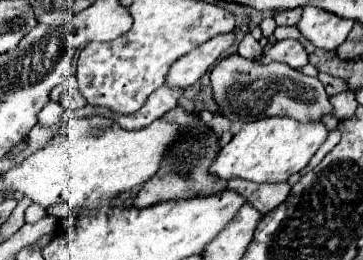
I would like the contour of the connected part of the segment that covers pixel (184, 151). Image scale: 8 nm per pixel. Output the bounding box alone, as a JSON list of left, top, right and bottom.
[133,106,227,208]

